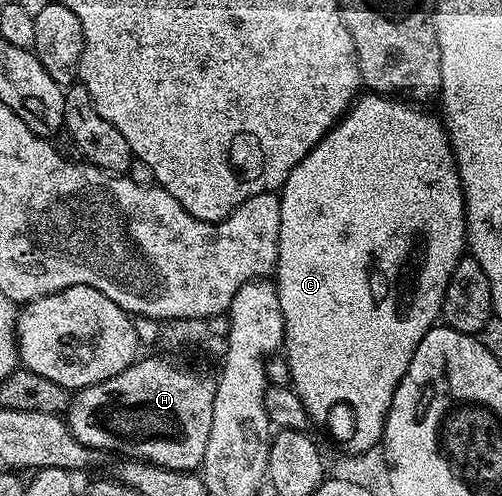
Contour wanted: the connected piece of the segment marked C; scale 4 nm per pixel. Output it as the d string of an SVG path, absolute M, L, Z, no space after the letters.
M367 93L356 102L352 110L331 128L331 133L317 144L314 151L293 169L281 188L281 233L279 234L279 261L277 264L277 290L283 310L283 345L291 374L290 386L305 405L312 424L323 423L335 407L344 403L351 410L351 419L331 419L327 431L344 447L344 452L360 452L364 448L378 448L383 423L387 420L387 407L393 401L395 384L401 381L403 369L409 365L411 352L417 349L428 327L437 323L437 313L443 310L443 288L449 285L451 271L457 269L461 249L467 246L467 214L461 198L459 168L453 165L451 142L445 134L442 118L427 119L423 109L413 109L407 101L389 101L386 95Z

